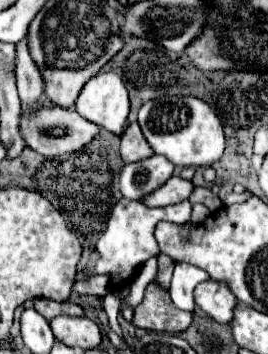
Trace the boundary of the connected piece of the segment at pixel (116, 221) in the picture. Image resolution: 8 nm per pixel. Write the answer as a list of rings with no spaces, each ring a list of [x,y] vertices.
[[[121,198],[115,204],[115,208],[109,216],[107,228],[97,242],[97,252],[101,254],[101,260],[97,262],[93,272],[109,274],[113,288],[129,284],[131,278],[139,272],[137,268],[143,266],[143,262],[147,262],[151,256],[159,254],[159,246],[153,236],[157,222],[167,220],[167,222],[175,222],[175,224],[185,224],[185,222],[189,222],[189,218],[191,218],[191,202],[189,200],[185,200],[181,204],[173,204],[173,206],[163,206],[163,208],[147,208],[141,202],[131,202],[127,198]]]

